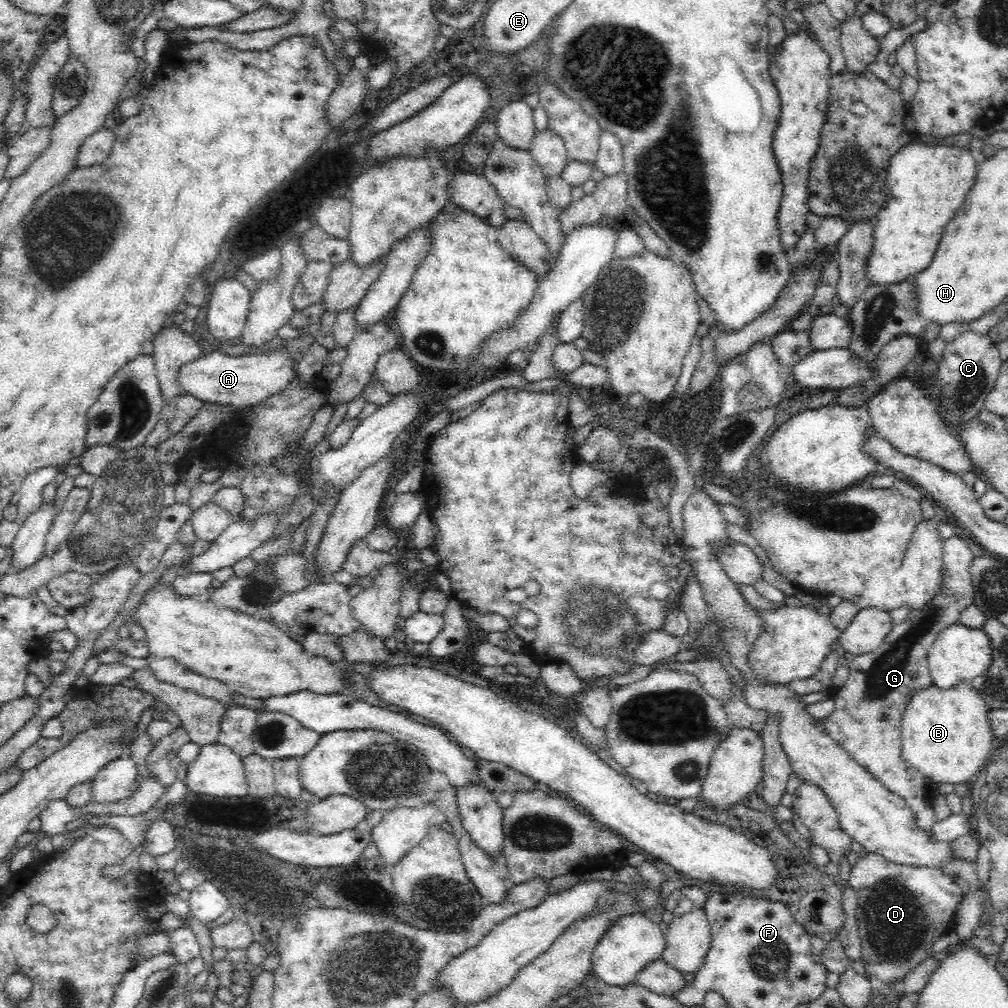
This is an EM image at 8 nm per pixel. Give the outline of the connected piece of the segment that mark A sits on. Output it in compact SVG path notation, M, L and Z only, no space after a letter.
M279 349L260 356L229 356L224 352L212 352L182 365L176 372L176 385L184 394L198 397L202 402L247 408L282 391L294 376L296 363Z

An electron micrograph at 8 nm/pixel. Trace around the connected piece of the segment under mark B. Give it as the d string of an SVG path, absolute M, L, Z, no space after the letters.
M963 680L946 690L932 685L916 692L901 720L901 758L934 784L955 785L974 779L998 743L989 723L989 712L971 681Z

